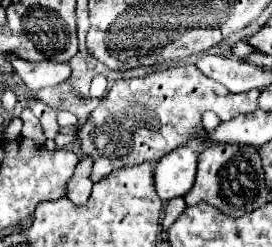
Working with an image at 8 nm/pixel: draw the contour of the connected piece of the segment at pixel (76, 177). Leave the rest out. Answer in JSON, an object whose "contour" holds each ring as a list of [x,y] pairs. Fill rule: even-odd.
{"contour":[[[83,158],[81,164],[77,166],[77,172],[73,174],[73,180],[69,180],[67,188],[67,198],[73,204],[85,204],[89,194],[91,194],[91,168],[93,168],[93,158]]]}

